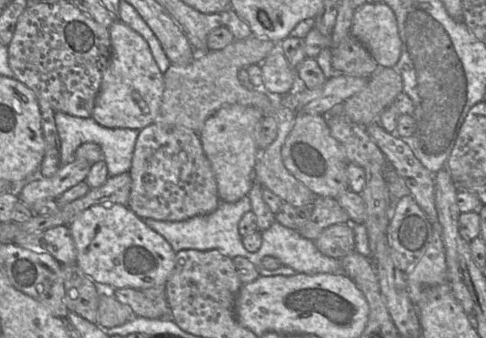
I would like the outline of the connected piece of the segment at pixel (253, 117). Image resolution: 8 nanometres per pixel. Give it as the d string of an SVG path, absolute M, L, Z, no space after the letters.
M226 105L208 117L198 133L216 180L219 199L223 202L236 202L250 191L260 154L255 141L255 129L263 117L263 113L255 107Z

